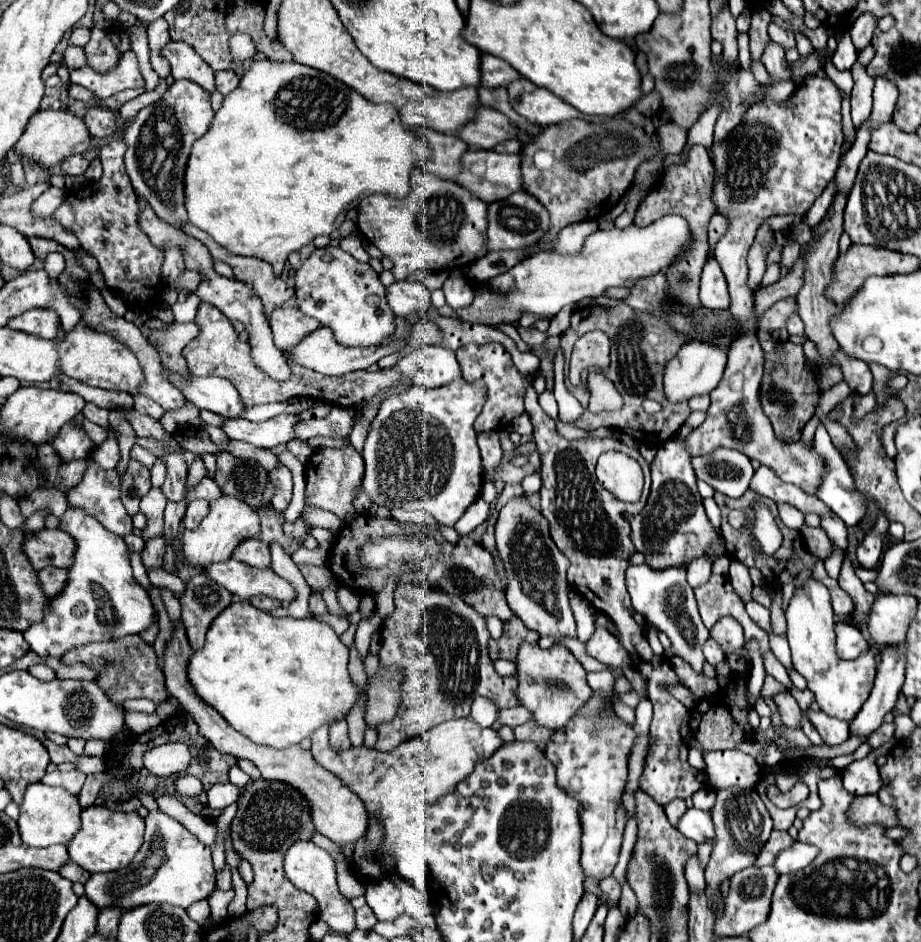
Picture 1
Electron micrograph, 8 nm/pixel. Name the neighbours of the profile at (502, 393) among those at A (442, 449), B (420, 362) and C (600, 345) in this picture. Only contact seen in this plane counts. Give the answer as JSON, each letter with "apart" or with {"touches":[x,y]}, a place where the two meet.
{"A":{"touches":[485,401]},"B":{"touches":[458,364]},"C":"apart"}

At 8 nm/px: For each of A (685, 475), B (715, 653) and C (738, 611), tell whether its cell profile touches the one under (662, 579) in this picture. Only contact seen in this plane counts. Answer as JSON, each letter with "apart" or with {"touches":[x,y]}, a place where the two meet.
{"A":{"touches":[663,569]},"B":{"touches":[702,650]},"C":{"touches":[698,611]}}

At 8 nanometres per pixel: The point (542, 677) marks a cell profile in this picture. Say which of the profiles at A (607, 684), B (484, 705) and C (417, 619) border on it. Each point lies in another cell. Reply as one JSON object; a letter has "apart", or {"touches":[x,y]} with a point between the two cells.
{"A":{"touches":[587,682]},"B":"apart","C":{"touches":[516,692]}}

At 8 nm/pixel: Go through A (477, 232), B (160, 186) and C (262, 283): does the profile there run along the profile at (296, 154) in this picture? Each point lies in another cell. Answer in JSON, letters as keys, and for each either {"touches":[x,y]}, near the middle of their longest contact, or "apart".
{"A":{"touches":[387,195]},"B":{"touches":[186,167]},"C":{"touches":[232,252]}}

